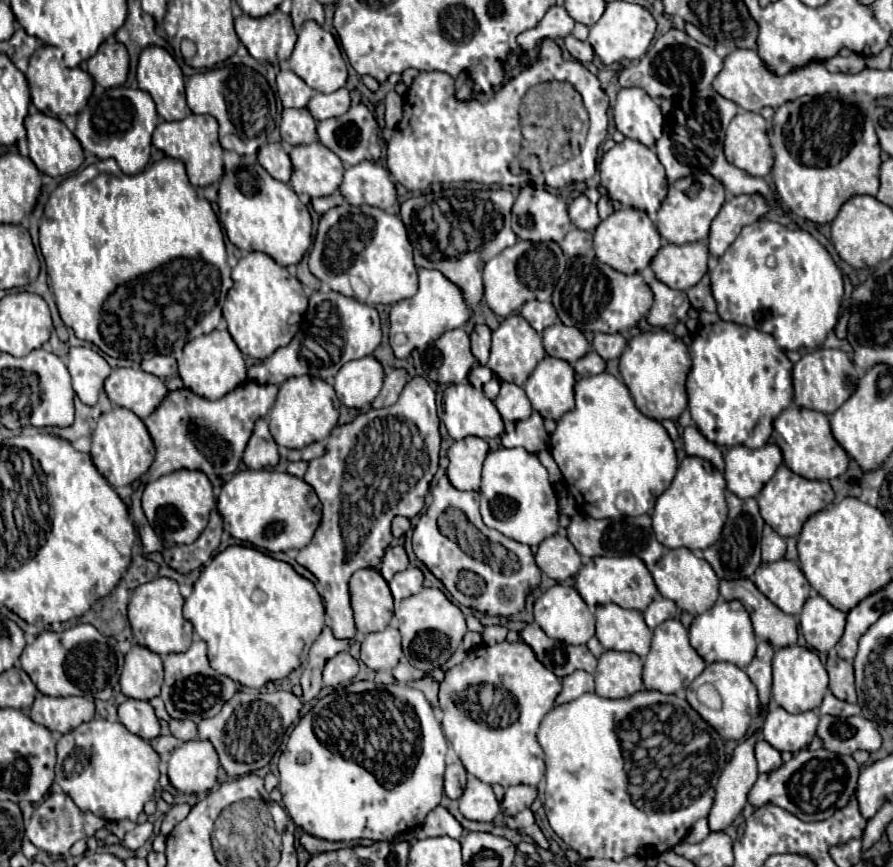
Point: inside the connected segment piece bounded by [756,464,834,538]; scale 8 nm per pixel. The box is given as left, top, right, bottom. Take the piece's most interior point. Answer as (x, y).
(788, 500)

